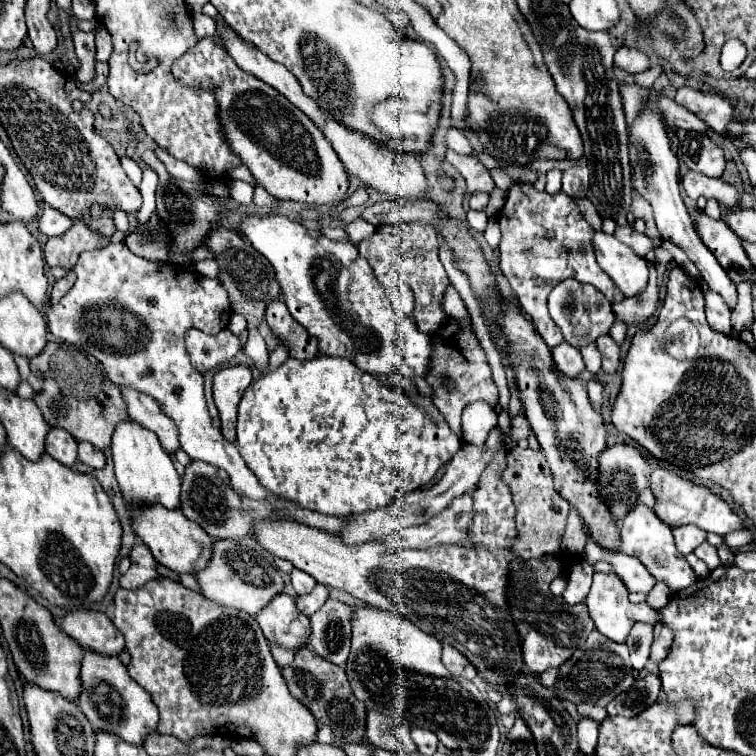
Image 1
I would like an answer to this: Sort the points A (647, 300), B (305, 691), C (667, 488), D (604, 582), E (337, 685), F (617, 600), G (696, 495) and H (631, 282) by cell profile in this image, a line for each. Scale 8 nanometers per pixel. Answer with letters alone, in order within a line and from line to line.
A
B E
C G
D F
H

